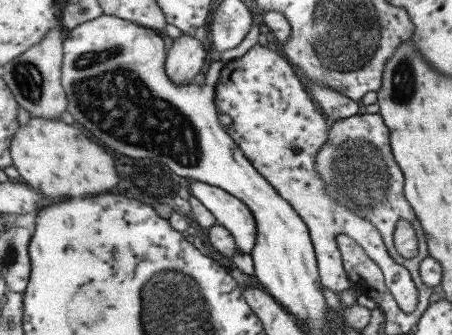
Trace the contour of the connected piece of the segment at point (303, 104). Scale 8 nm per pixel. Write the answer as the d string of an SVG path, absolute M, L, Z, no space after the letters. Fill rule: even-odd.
M258 44L244 57L225 65L216 90L220 114L232 119L232 124L226 130L259 173L275 187L284 200L290 202L307 225L323 287L338 294L351 285L342 269L339 254L339 233L344 233L344 236L352 237L364 249L366 256L378 265L384 284L399 309L405 313L415 309L417 288L407 269L389 257L379 232L372 227L369 220L344 209L338 204L336 197L331 199L324 191L323 182L314 170L314 159L326 142L329 132L323 115L307 97L291 65L283 57L279 57L274 49Z

